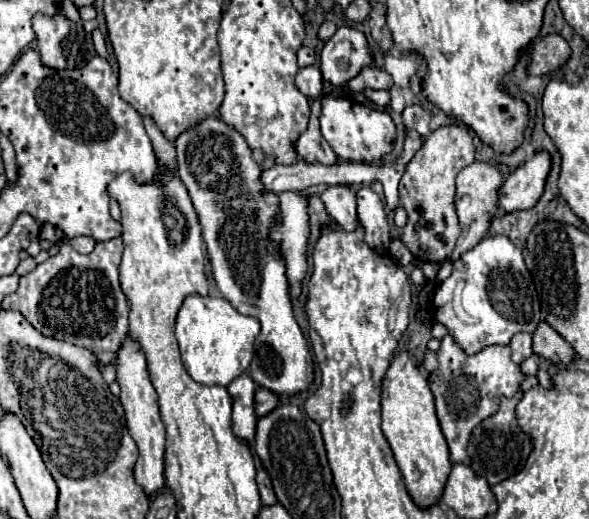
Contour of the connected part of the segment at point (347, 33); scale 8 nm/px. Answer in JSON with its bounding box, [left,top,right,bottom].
[321,26,375,88]

